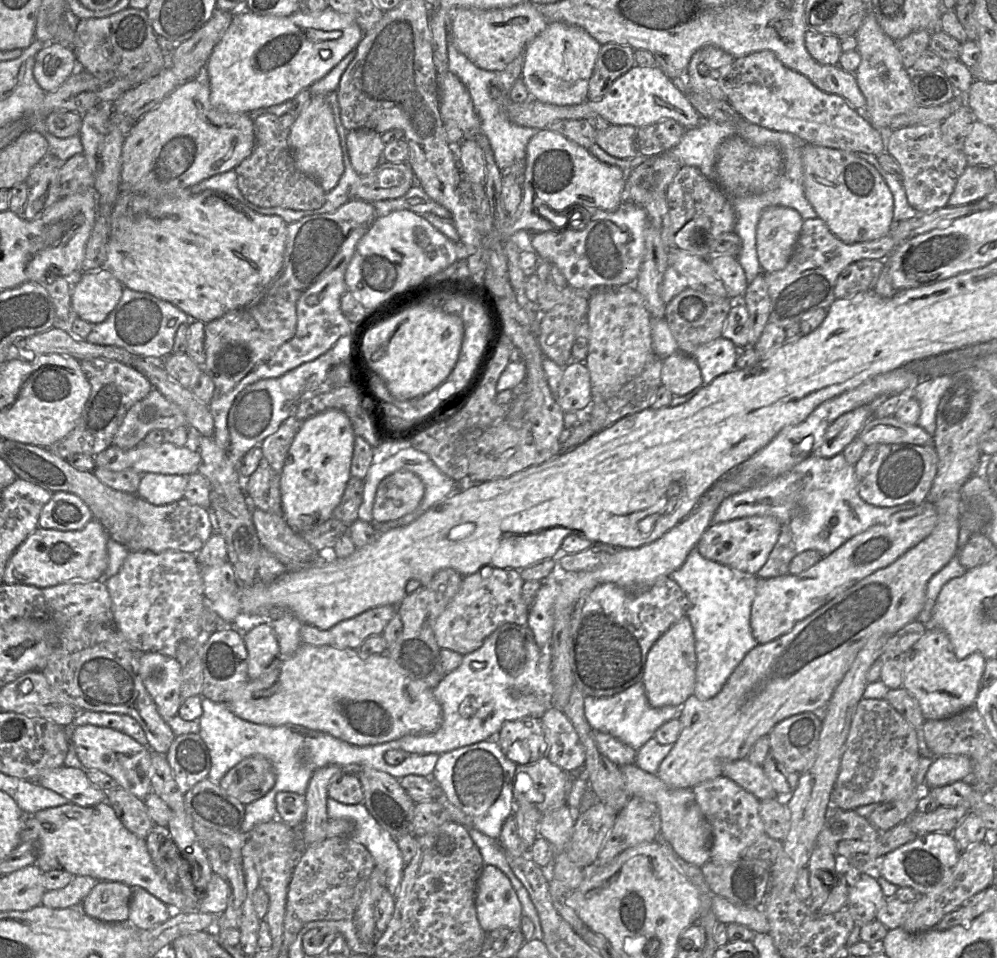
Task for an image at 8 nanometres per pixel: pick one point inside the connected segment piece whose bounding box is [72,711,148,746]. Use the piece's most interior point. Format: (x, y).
(124, 723)

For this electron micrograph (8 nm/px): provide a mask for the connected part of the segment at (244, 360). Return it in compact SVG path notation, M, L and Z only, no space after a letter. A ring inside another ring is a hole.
M351 198L334 212L311 215L308 217L304 217L297 222L288 224L283 267L278 277L272 282L261 299L249 306L230 311L224 316L206 324L205 362L202 366L202 371L204 370L211 377L214 383L213 396L208 404L208 408L214 421L213 439L215 440L216 444L226 453L229 446L227 416L234 402L234 399L245 387L263 379L278 378L286 372L297 368L301 364L315 360L316 358L330 350L341 336L350 334L350 322L345 318L340 307L340 299L342 295L348 290L345 283L345 273L352 259L357 243L370 229L376 218L377 213L373 206L373 203L366 202L357 198Z

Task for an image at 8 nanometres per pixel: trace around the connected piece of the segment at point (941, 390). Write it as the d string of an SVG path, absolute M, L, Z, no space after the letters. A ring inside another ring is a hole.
M950 375L927 378L910 390L910 395L919 402L921 408L917 425L932 436L935 434L939 401L950 386L951 381Z

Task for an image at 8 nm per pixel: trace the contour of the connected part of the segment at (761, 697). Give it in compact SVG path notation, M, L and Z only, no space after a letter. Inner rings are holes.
M961 493L942 497L935 503L938 520L933 531L907 550L892 564L879 569L837 595L813 614L798 622L781 637L758 644L736 667L722 690L714 697L702 700L691 695L681 707L681 733L672 750L664 758L656 775L669 787L694 788L699 783L723 775L723 766L747 758L754 743L767 736L776 724L796 714L824 710L852 665L858 652L870 641L893 635L909 622L916 620L926 601L929 580L955 555L964 507Z

